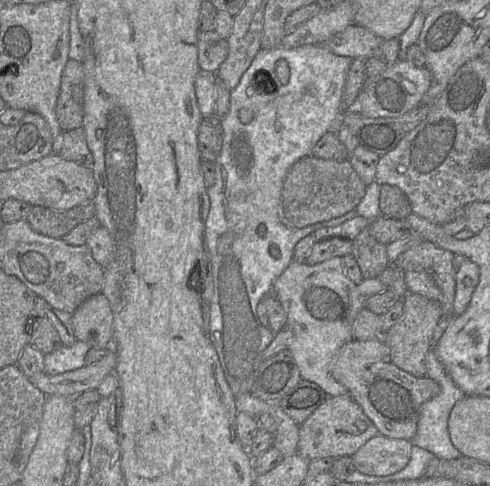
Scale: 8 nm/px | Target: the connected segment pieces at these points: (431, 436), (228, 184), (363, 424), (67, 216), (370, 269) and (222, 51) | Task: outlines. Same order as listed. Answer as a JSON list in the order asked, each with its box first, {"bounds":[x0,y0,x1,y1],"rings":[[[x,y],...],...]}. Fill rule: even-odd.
[{"bounds":[411,317,464,460],"rings":[[[443,317],[438,322],[434,329],[428,353],[426,355],[426,377],[429,377],[439,384],[440,393],[422,405],[417,423],[417,431],[411,440],[412,445],[418,446],[419,448],[433,453],[435,457],[441,460],[453,460],[462,457],[462,454],[451,442],[447,423],[453,406],[464,396],[464,393],[455,385],[436,355],[436,347],[438,342],[446,328],[449,326],[451,318],[452,317]]]},{"bounds":[204,44,357,396],"rings":[[[308,44],[300,47],[294,48],[275,48],[275,49],[261,49],[258,54],[253,59],[250,67],[241,77],[238,85],[230,92],[229,99],[229,110],[225,117],[220,118],[220,124],[222,127],[222,146],[219,153],[219,156],[214,161],[215,165],[215,178],[214,184],[207,188],[207,195],[210,200],[210,209],[205,222],[205,231],[204,231],[204,244],[205,250],[208,252],[211,260],[211,270],[213,277],[213,293],[209,304],[209,336],[210,340],[213,343],[224,376],[232,390],[234,396],[251,393],[253,383],[255,381],[258,369],[264,360],[262,357],[263,351],[268,347],[274,338],[274,333],[267,327],[264,327],[257,316],[257,305],[258,303],[270,292],[272,292],[273,284],[275,280],[281,275],[281,273],[287,268],[287,266],[293,260],[294,248],[296,244],[304,237],[312,234],[316,230],[319,230],[324,227],[334,227],[343,222],[353,219],[357,216],[357,213],[354,210],[327,221],[319,222],[307,227],[297,229],[287,227],[282,223],[282,208],[281,208],[281,193],[283,188],[283,182],[288,170],[293,164],[298,160],[311,156],[311,152],[315,144],[319,139],[326,134],[327,132],[333,130],[333,126],[336,124],[336,121],[341,116],[341,99],[343,95],[343,90],[346,82],[346,77],[350,69],[350,65],[353,59],[345,56],[339,56],[331,51],[324,48],[322,45]],[[279,60],[284,60],[288,63],[290,76],[286,84],[280,84],[279,79],[276,76],[275,65]],[[271,78],[275,78],[275,81],[278,81],[277,84],[263,85],[266,82],[270,82]],[[241,109],[251,110],[253,113],[253,119],[251,122],[244,124],[239,118],[239,112]]]},{"bounds":[298,394,378,461],"rings":[[[349,394],[328,397],[299,425],[298,454],[310,461],[352,456],[369,439],[378,435],[374,423]]]},{"bounds":[26,201,94,239],"rings":[[[89,201],[65,211],[31,206],[26,220],[35,232],[51,238],[61,239],[75,226],[94,215],[94,202]]]},{"bounds":[350,228,390,279],"rings":[[[368,228],[363,229],[352,240],[350,254],[357,261],[364,279],[376,278],[390,264],[386,245],[379,243]]]},{"bounds":[197,31,228,73],"rings":[[[216,31],[197,35],[198,64],[201,71],[216,73],[228,55],[228,42]]]}]

